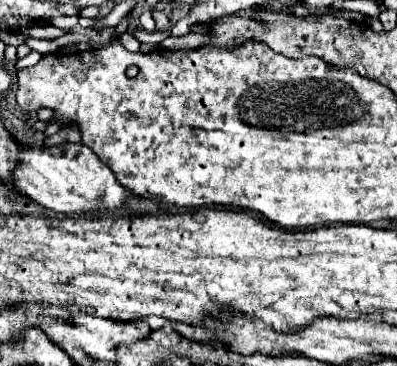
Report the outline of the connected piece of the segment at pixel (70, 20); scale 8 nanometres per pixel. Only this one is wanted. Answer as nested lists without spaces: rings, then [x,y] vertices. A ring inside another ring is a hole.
[[[61,16],[56,17],[53,19],[43,19],[45,22],[51,23],[53,26],[64,29],[64,30],[71,30],[74,26],[78,24],[78,17],[77,16]]]

